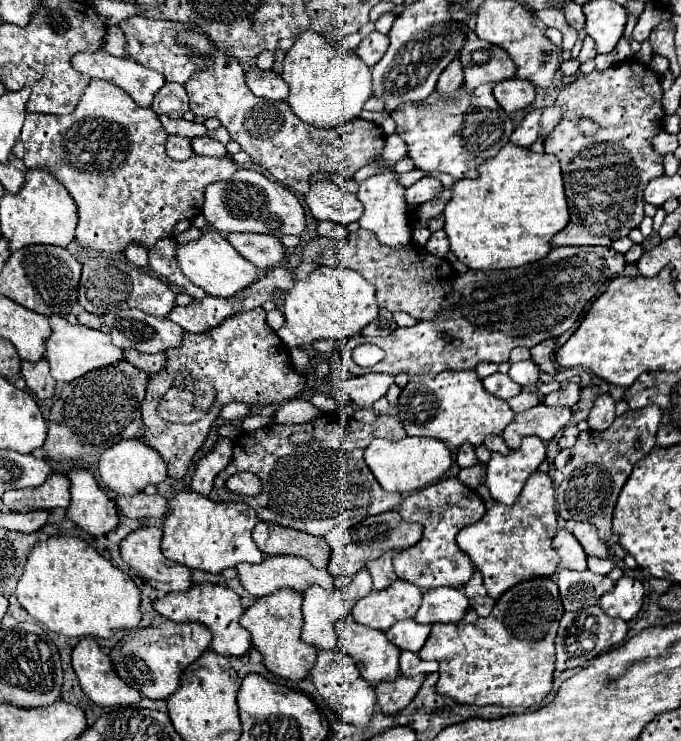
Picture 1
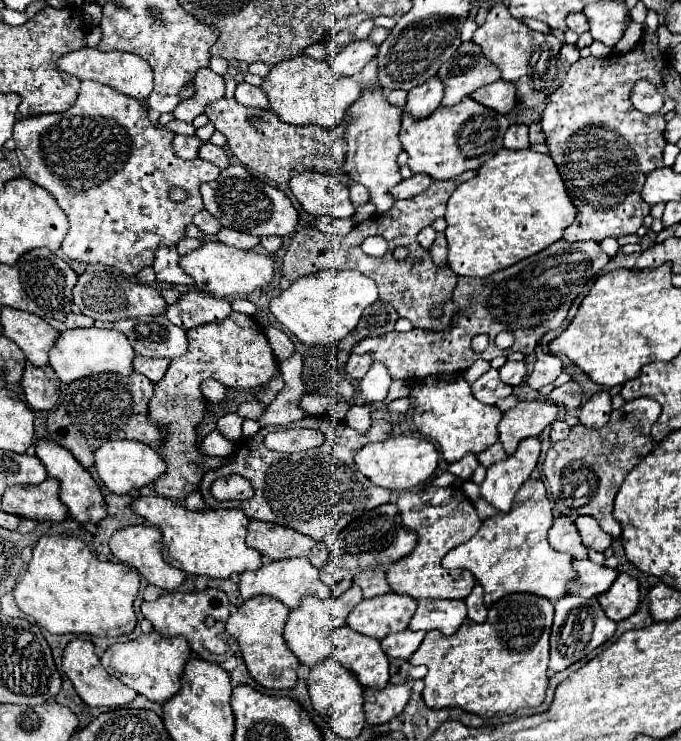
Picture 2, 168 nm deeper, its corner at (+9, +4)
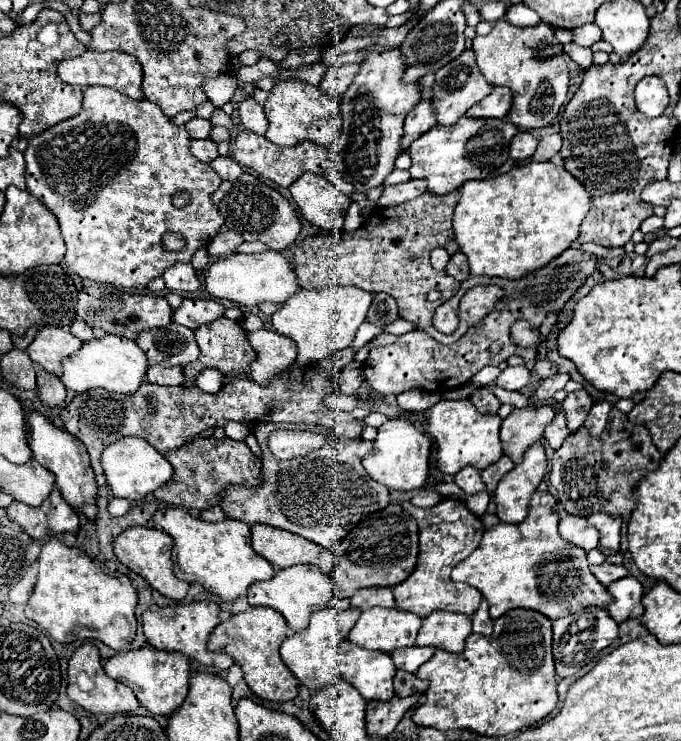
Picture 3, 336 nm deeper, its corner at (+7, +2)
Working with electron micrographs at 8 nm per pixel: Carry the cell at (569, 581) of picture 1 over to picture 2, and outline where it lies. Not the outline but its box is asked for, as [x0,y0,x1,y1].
[573,560,619,598]

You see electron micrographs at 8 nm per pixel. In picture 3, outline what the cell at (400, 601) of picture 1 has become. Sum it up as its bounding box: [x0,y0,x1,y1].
[349,608,421,652]

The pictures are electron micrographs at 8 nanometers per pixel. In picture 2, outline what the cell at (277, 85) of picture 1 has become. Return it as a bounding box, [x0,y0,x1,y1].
[235,82,269,110]

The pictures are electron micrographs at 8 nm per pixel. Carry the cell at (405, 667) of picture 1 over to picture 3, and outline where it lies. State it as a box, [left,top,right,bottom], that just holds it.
[393,670,429,698]

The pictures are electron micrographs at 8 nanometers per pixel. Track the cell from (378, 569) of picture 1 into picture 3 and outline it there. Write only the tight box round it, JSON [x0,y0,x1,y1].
[351,588,395,610]

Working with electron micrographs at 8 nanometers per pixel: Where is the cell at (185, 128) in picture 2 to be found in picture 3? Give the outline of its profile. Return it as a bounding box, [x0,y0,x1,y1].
[185,118,211,138]

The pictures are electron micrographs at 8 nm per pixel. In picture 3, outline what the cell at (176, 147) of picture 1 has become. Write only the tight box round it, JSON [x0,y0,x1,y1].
[191,140,217,162]

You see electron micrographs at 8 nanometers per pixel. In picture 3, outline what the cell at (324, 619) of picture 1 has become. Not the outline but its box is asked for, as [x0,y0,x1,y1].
[281,608,359,692]

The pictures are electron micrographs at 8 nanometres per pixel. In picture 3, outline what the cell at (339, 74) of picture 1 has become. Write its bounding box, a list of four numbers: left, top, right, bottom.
[263,78,341,146]

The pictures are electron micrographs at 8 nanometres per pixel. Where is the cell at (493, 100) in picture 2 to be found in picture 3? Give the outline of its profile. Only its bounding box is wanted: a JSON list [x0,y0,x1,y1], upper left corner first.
[467,86,511,118]

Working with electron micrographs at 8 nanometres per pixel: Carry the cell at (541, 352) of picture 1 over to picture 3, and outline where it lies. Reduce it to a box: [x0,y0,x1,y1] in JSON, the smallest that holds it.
[535,372,569,402]

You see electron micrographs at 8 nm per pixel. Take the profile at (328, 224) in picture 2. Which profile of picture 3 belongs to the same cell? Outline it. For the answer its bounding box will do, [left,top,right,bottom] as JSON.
[343,202,361,232]

